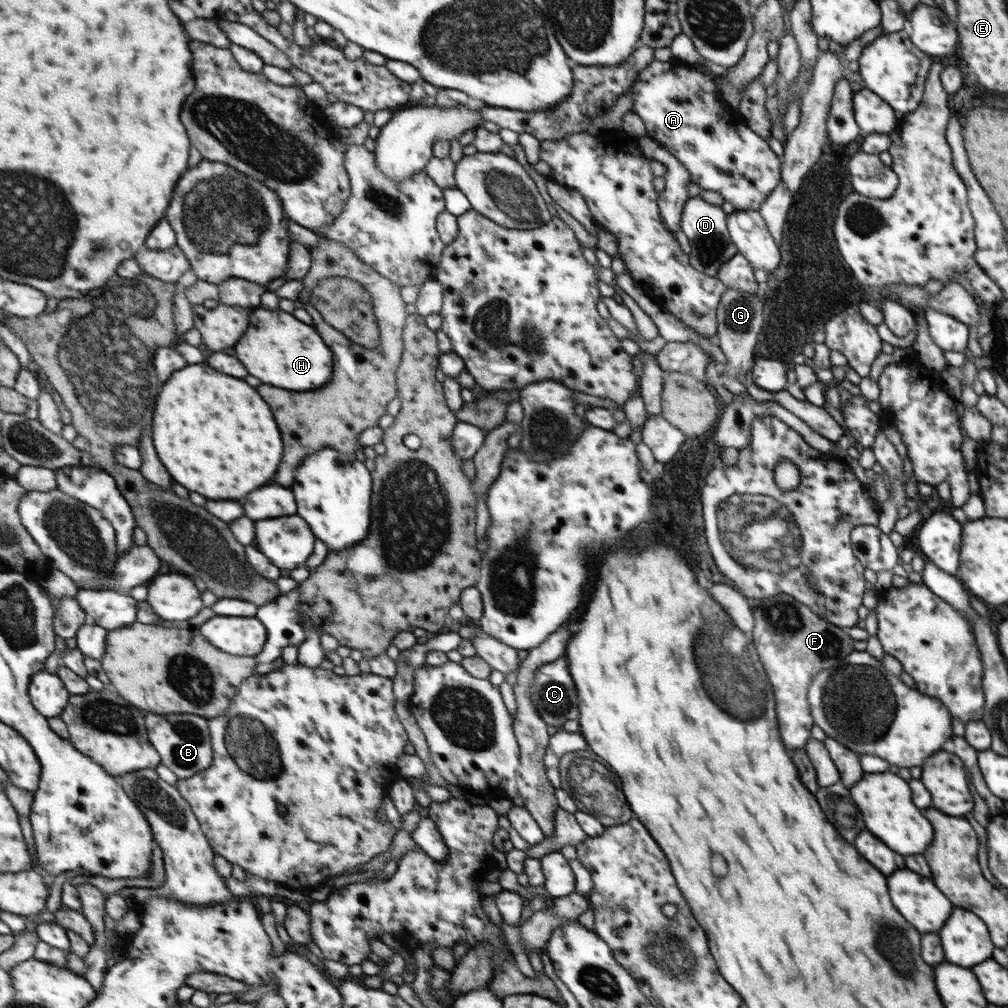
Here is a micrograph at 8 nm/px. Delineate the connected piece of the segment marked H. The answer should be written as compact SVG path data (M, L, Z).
M265 308L251 314L249 326L243 340L235 346L235 352L247 370L265 384L303 392L321 388L331 380L336 357L313 326L297 320L293 313Z

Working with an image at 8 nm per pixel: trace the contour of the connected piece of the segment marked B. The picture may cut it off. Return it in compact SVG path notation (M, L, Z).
M147 714L147 728L149 728L148 737L160 754L162 764L168 767L178 780L189 779L211 767L213 763L212 732L209 721L205 717L177 714L177 726L175 726L175 716Z

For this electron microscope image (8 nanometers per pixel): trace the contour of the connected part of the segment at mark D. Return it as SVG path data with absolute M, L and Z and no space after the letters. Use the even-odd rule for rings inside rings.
M694 196L685 201L681 216L680 230L687 237L691 251L688 260L693 269L704 273L706 276L716 277L721 264L731 259L737 253L727 229L727 216L721 207L709 204L703 197Z

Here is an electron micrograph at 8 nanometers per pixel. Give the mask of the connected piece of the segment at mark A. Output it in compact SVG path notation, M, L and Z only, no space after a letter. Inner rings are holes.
M653 59L649 65L636 75L627 90L634 96L631 112L642 121L646 135L668 150L689 173L689 181L697 184L700 190L710 190L732 204L733 210L757 210L780 180L779 158L771 152L767 141L757 133L747 130L745 122L733 122L736 113L723 108L715 98L715 84L711 76L702 74L693 66L673 68L667 61Z

